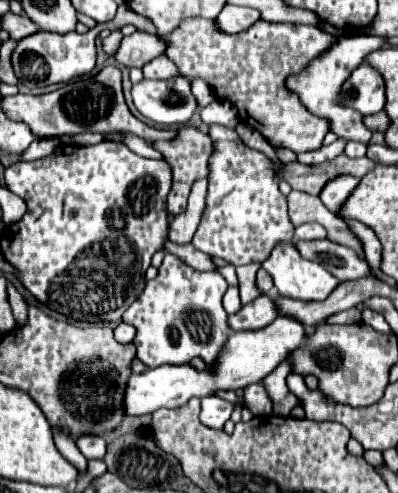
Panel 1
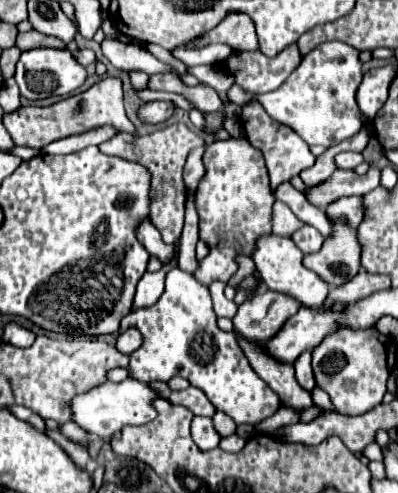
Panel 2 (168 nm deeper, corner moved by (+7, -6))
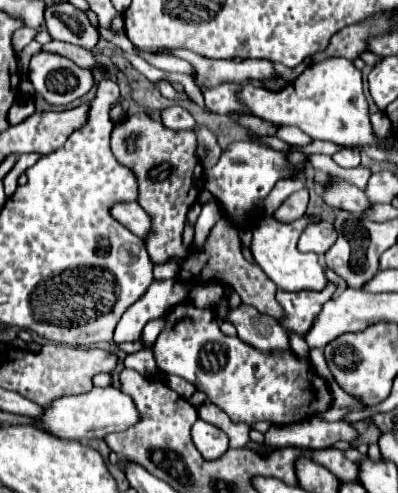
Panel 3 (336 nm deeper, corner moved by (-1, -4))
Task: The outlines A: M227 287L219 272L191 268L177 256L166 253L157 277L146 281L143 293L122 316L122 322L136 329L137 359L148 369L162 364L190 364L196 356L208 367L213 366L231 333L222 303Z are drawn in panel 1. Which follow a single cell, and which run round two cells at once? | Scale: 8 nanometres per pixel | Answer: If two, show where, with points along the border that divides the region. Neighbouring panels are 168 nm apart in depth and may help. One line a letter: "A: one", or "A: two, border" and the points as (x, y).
A: one

